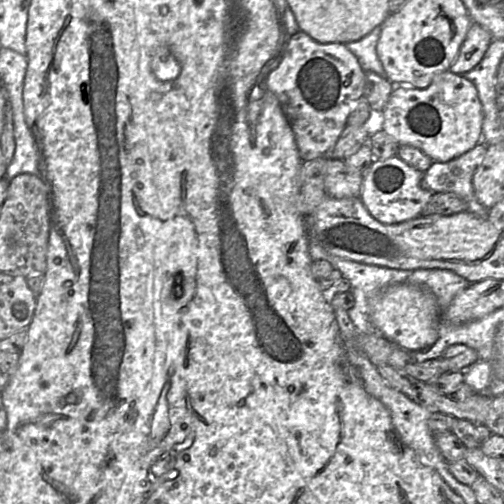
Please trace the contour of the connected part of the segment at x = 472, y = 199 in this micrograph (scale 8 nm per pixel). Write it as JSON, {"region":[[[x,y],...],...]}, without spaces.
{"region":[[[478,143],[471,150],[448,162],[433,161],[430,167],[424,172],[424,184],[426,188],[432,193],[449,192],[457,194],[467,202],[467,211],[480,217],[488,217],[489,210],[477,200],[472,184],[473,175],[483,160],[487,146],[484,143]]]}

